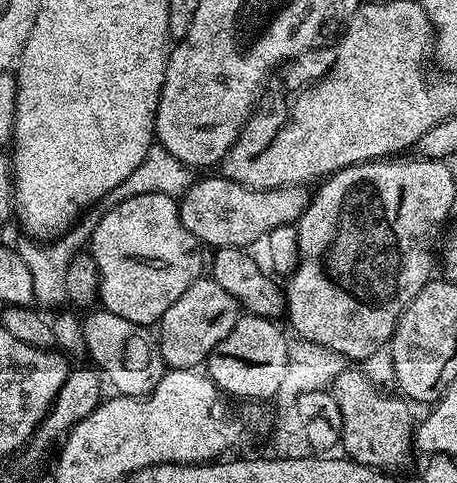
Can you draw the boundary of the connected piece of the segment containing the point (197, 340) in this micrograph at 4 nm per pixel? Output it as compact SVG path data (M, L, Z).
M210 276L197 278L160 317L158 345L165 367L169 370L199 367L207 359L208 353L222 340L226 340L226 336L230 336L230 328L234 328L241 317L242 307L233 294L226 292L226 288L222 288Z

